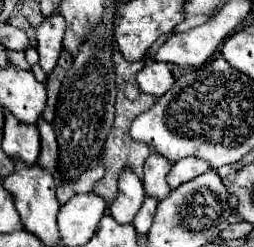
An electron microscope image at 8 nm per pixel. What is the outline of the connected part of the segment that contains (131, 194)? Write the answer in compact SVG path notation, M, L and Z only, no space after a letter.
M125 166L123 174L119 174L119 194L117 194L115 202L109 206L111 216L117 222L131 224L135 214L139 212L139 206L143 204L143 198L145 198L143 182L131 170L131 166Z

